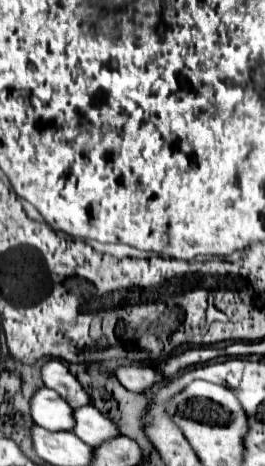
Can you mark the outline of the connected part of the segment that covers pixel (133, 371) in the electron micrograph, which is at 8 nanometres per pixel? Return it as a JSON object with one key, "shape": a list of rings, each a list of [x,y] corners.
{"shape":[[[127,366],[119,368],[115,374],[127,390],[137,394],[145,394],[147,390],[153,388],[153,384],[163,382],[163,374],[159,369],[149,366]]]}

